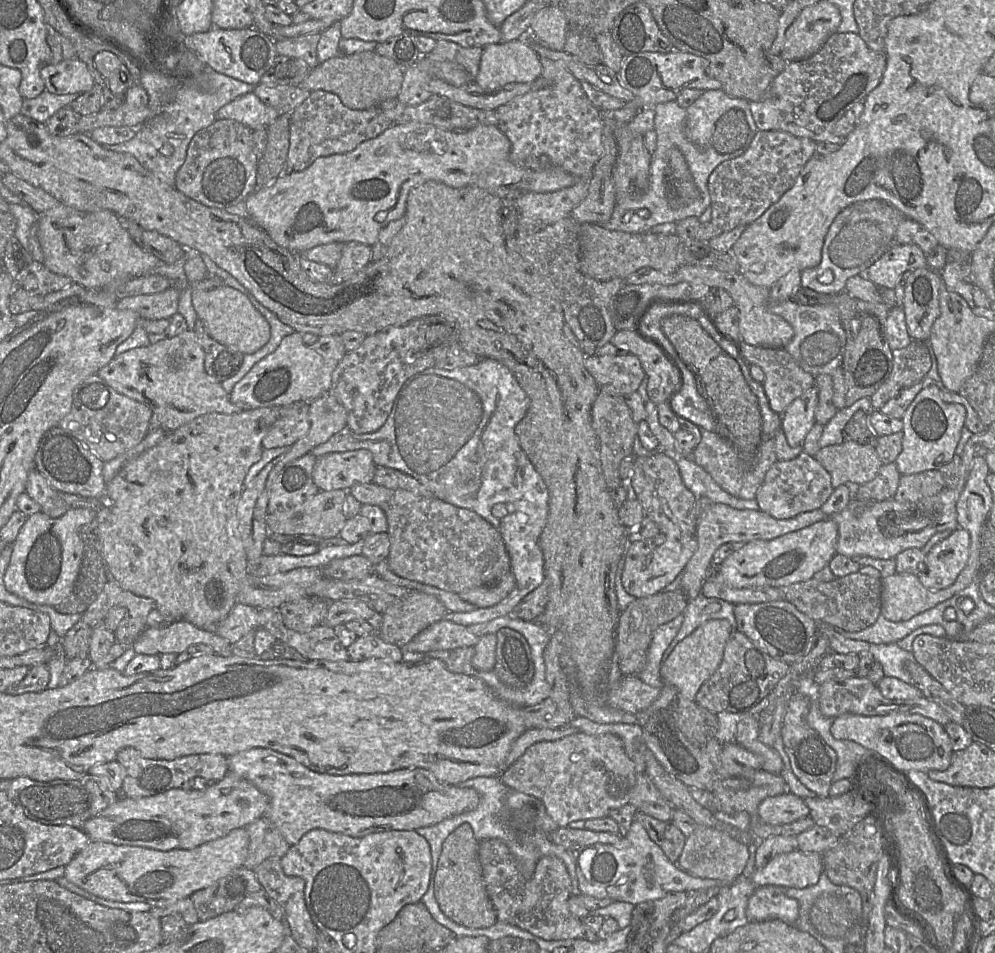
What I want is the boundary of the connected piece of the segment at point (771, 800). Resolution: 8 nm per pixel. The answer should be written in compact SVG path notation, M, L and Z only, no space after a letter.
M788 791L765 798L759 804L757 813L767 824L784 825L810 816L810 809L803 798Z

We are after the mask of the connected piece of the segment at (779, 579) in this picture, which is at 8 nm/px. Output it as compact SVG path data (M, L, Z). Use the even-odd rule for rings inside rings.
M828 518L771 540L749 541L712 570L722 582L735 588L784 587L807 581L816 572L829 565L837 553L837 540L838 526L833 519Z

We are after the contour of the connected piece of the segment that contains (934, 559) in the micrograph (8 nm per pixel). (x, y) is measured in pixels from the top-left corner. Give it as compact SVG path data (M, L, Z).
M958 527L926 555L925 570L919 573L918 578L927 589L948 588L966 566L969 555L970 534Z

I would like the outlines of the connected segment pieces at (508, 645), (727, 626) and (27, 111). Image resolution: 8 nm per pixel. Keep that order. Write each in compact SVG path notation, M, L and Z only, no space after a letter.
M501 628L495 634L497 643L493 671L509 687L526 687L534 676L534 663L526 639L510 628Z
M713 619L699 626L678 643L668 659L662 662L660 676L664 684L676 687L680 696L695 701L700 687L719 667L725 645L732 632L732 626L727 619Z
M44 90L36 98L23 99L20 113L45 124L54 113L69 106L79 95L81 94L55 95Z

